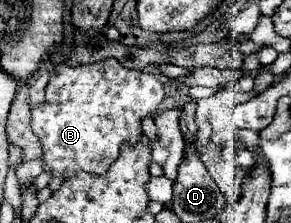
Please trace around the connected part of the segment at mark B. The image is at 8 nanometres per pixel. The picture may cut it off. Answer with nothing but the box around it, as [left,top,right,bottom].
[32,59,164,179]

